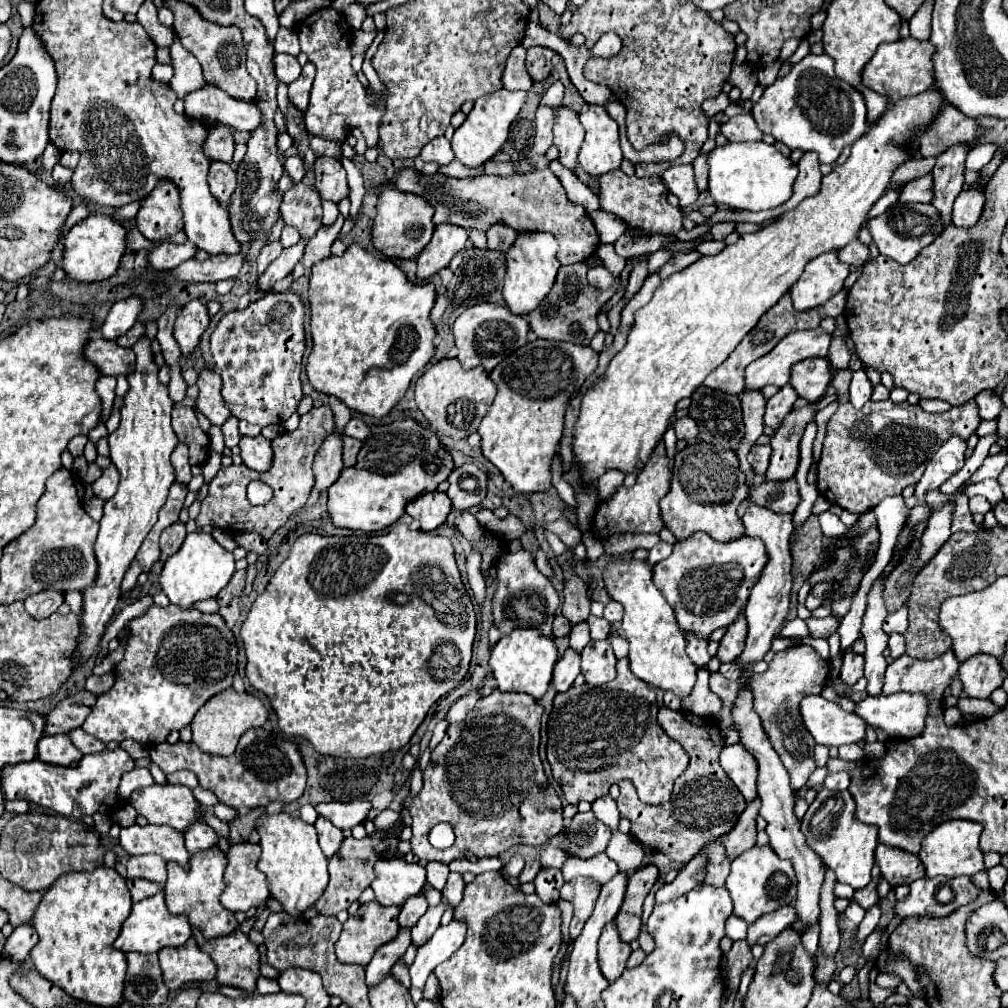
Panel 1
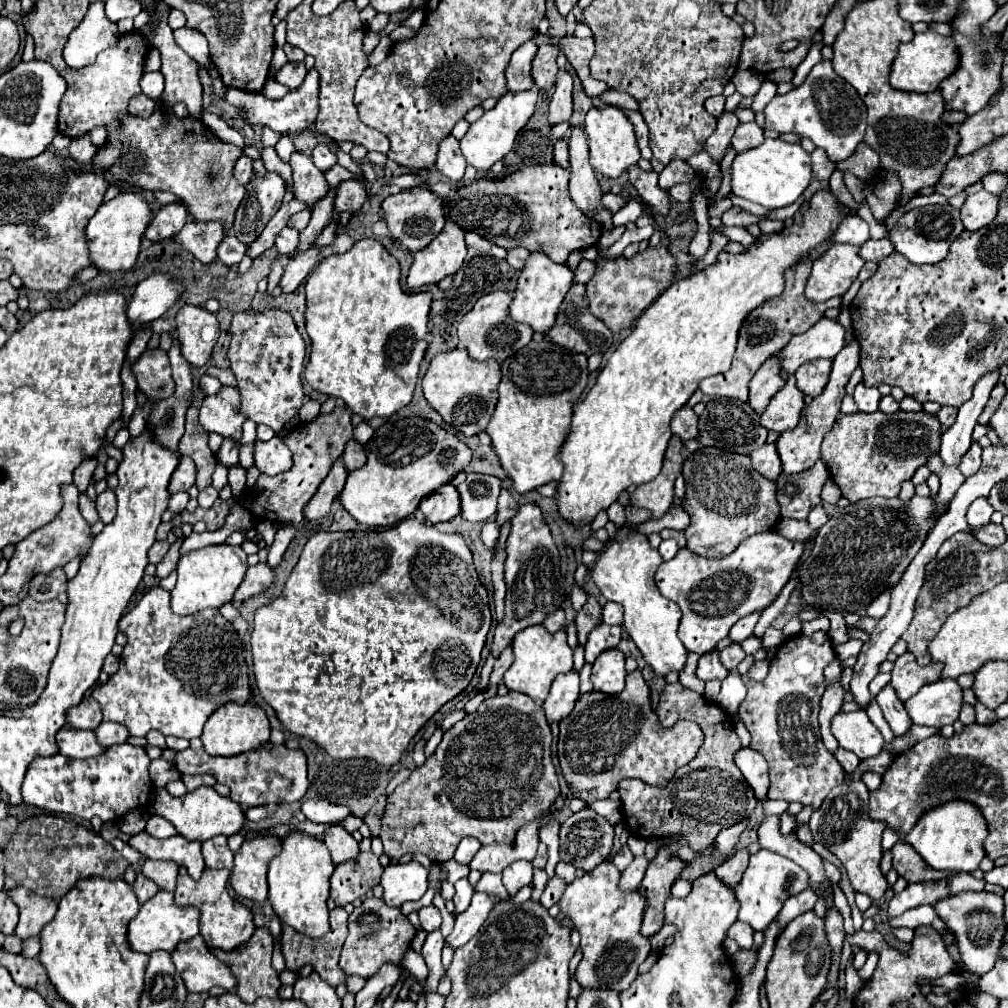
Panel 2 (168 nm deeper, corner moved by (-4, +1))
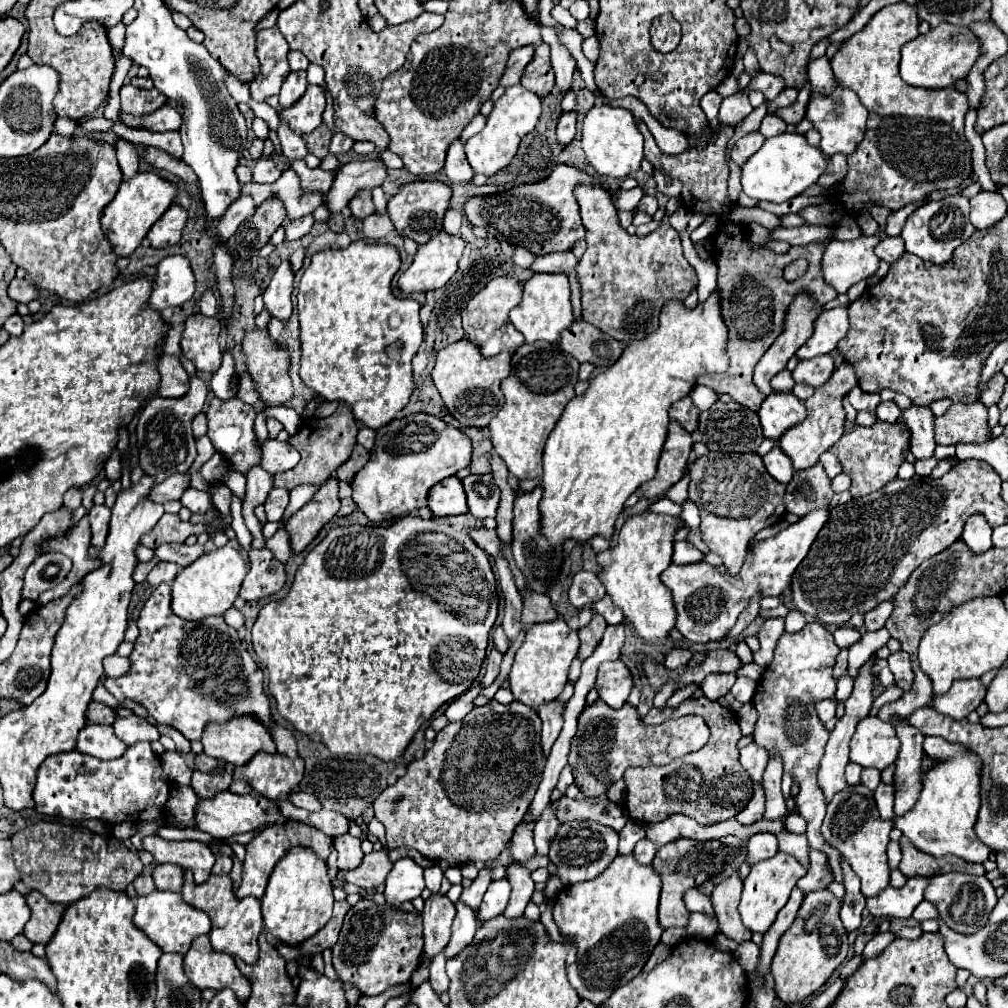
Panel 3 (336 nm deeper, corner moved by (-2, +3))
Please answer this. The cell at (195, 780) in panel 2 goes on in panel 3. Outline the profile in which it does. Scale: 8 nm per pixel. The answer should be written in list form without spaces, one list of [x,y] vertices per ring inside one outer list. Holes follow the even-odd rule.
[[[227,762],[225,766],[225,775],[209,775],[201,771],[193,771],[191,787],[197,797],[213,797],[219,791],[227,791],[229,783],[233,781],[233,765]]]

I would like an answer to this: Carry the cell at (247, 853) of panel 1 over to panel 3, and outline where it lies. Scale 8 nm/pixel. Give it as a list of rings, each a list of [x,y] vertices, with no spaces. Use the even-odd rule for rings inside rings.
[[[285,819],[281,823],[275,823],[271,827],[267,827],[265,831],[261,831],[259,835],[255,835],[247,845],[247,855],[243,859],[243,883],[239,885],[239,889],[235,891],[235,895],[239,899],[247,897],[247,895],[253,895],[257,899],[263,897],[265,893],[265,887],[267,887],[267,879],[275,867],[275,863],[295,845],[303,845],[303,847],[311,847],[321,859],[327,859],[329,853],[331,853],[331,837],[327,837],[325,833],[321,833],[319,829],[311,827],[311,825],[305,825],[305,823],[299,823],[299,821],[291,821],[291,819]]]

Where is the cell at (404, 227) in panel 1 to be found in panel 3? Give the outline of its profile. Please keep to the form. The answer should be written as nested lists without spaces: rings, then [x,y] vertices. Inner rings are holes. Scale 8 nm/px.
[[[441,181],[407,183],[389,199],[387,213],[399,235],[413,239],[417,245],[423,245],[425,241],[431,239],[431,229],[433,235],[437,235],[443,229],[443,215],[449,209],[449,197],[451,197],[451,189]]]

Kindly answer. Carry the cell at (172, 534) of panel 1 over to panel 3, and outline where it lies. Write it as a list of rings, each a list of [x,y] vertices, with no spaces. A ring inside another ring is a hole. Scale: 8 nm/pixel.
[[[157,563],[157,565],[151,569],[147,581],[157,587],[157,585],[163,583],[163,581],[165,581],[165,583],[171,583],[171,581],[175,579],[175,575],[177,575],[177,565],[175,565],[175,563]]]

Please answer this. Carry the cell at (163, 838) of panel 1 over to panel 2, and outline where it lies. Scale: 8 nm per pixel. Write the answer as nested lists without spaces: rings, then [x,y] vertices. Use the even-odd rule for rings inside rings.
[[[139,833],[129,839],[129,845],[149,859],[167,859],[167,861],[175,861],[177,865],[187,867],[193,879],[199,879],[205,869],[201,843],[187,841],[183,835],[175,835],[169,839],[155,839],[147,833]]]

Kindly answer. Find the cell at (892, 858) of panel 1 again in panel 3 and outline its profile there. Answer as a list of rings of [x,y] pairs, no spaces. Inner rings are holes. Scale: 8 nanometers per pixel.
[[[905,837],[899,839],[899,845],[901,845],[901,853],[903,853],[899,871],[901,871],[905,877],[915,877],[915,875],[933,877],[933,875],[943,875],[943,873],[949,873],[949,871],[971,873],[971,875],[985,875],[983,865],[967,863],[967,861],[955,859],[955,857],[949,859],[949,855],[947,855],[947,857],[941,857],[941,859],[935,859],[935,857],[931,857],[931,855],[925,855],[925,853],[917,851],[917,849],[909,843],[909,839],[905,839]]]

